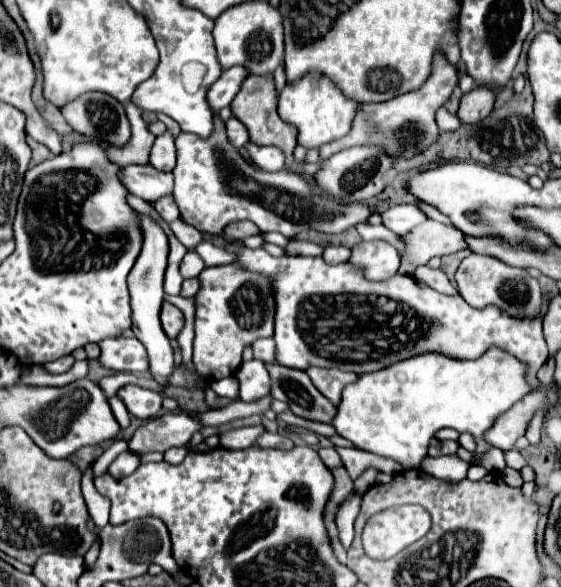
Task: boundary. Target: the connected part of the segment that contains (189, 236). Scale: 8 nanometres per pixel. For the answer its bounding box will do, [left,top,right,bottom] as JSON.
[170,219,202,251]

